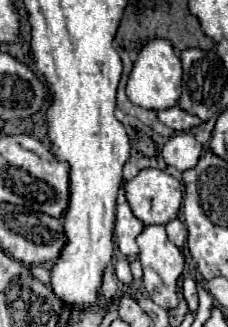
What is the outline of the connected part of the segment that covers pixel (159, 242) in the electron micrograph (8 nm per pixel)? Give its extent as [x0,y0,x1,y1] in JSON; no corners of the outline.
[138,226,184,310]

